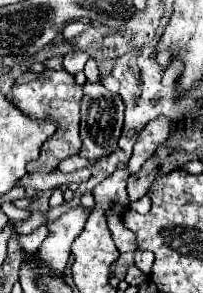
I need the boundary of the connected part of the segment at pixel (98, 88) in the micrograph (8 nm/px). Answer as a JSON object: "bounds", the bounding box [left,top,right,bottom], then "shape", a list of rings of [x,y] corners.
{"bounds":[80,84,124,160],"shape":[[[84,84],[84,96],[82,96],[82,120],[80,120],[80,138],[82,138],[82,150],[80,156],[88,160],[96,160],[102,156],[110,156],[116,150],[116,142],[122,132],[124,124],[124,102],[118,94],[108,92],[102,84]]]}

